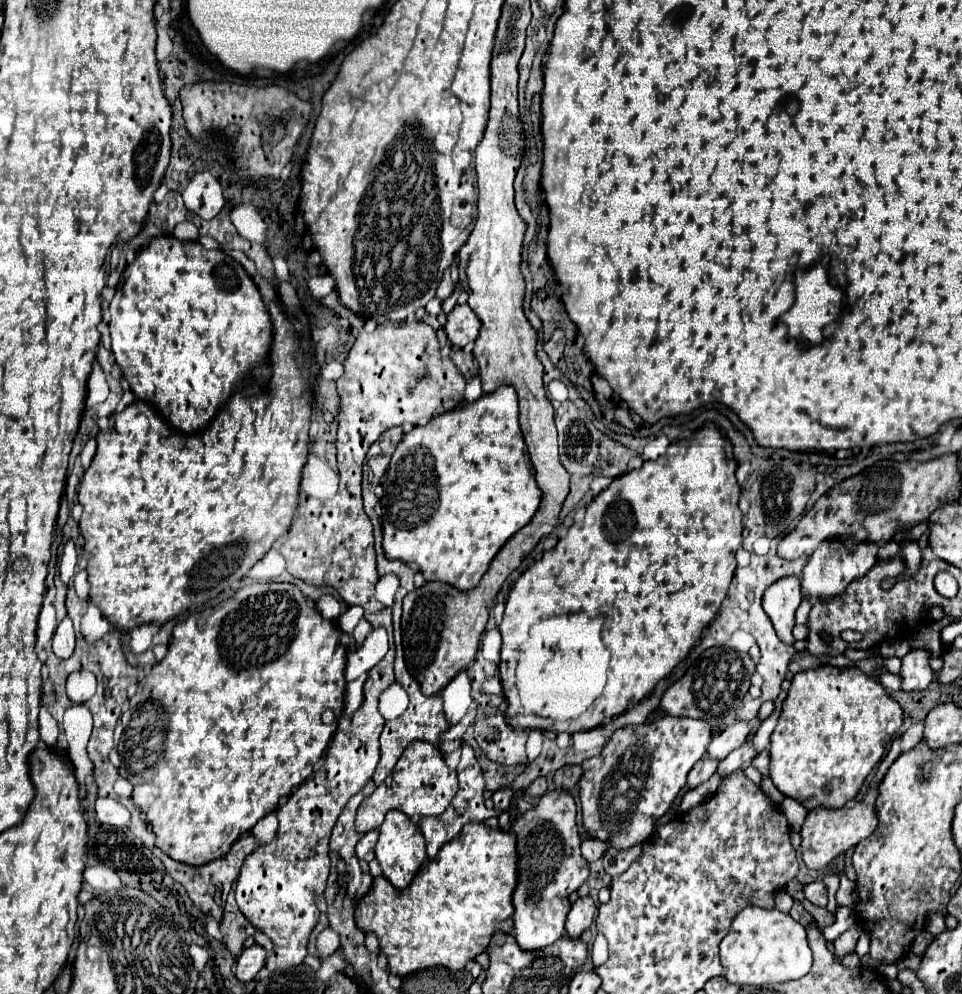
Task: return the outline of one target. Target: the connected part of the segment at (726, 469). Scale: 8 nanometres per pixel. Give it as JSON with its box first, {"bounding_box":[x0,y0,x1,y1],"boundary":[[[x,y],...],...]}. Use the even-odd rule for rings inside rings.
{"bounding_box":[499,424,743,734],"boundary":[[[707,424],[705,428],[701,428],[699,432],[695,432],[695,436],[687,438],[687,440],[679,440],[679,442],[673,442],[667,452],[663,456],[659,456],[657,460],[649,460],[645,462],[639,470],[633,470],[633,472],[627,472],[625,476],[619,476],[615,478],[609,488],[605,492],[601,492],[587,508],[585,512],[585,518],[579,522],[579,524],[573,524],[569,528],[569,532],[557,542],[557,546],[549,552],[543,554],[543,558],[539,562],[535,562],[529,570],[525,570],[519,580],[515,582],[515,586],[511,588],[511,594],[507,598],[507,604],[505,604],[505,616],[503,616],[503,622],[499,626],[499,632],[501,632],[501,638],[503,638],[503,646],[501,646],[501,662],[499,662],[499,674],[501,674],[501,684],[503,684],[503,694],[507,698],[507,712],[505,712],[505,718],[507,718],[507,724],[511,728],[525,728],[525,730],[541,730],[541,732],[547,732],[547,720],[537,720],[537,716],[543,716],[543,718],[551,718],[551,720],[569,720],[565,724],[553,724],[551,722],[551,730],[553,732],[567,732],[567,734],[575,734],[579,730],[591,730],[591,728],[597,728],[605,722],[609,722],[613,716],[617,714],[623,714],[637,698],[643,700],[645,696],[649,696],[655,688],[655,684],[665,678],[691,650],[691,646],[701,638],[701,632],[705,630],[705,626],[713,620],[713,616],[717,614],[717,608],[721,606],[721,602],[725,600],[727,596],[727,588],[733,580],[733,572],[735,572],[735,552],[737,548],[741,546],[741,532],[743,532],[743,514],[737,506],[737,500],[739,500],[739,494],[741,494],[741,488],[735,480],[735,470],[737,470],[737,462],[733,458],[733,452],[731,452],[731,442],[721,436],[721,432],[713,426],[713,424]],[[517,666],[515,670],[515,676],[517,676],[517,688],[513,688],[513,668]],[[517,690],[519,690],[519,696],[521,696],[521,706],[525,708],[525,714],[537,714],[537,716],[525,716],[521,712],[521,706],[517,704]]]}

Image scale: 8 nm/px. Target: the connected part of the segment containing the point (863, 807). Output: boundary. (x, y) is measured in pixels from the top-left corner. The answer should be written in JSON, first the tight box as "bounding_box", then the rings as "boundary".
{"bounding_box":[801,802,877,870],"boundary":[[[857,802],[851,808],[839,808],[839,810],[825,810],[825,808],[817,808],[813,812],[807,814],[803,828],[801,828],[801,852],[803,852],[803,862],[809,870],[825,870],[839,854],[847,852],[849,848],[857,846],[861,840],[869,838],[873,834],[877,826],[877,816],[875,816],[875,808],[865,804],[865,802]]]}

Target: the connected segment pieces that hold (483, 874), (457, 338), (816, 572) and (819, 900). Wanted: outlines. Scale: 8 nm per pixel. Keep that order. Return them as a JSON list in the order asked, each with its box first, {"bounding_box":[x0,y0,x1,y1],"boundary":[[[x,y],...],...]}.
[{"bounding_box":[357,822,517,976],"boundary":[[[469,822],[461,834],[445,844],[441,852],[423,868],[409,888],[397,890],[383,876],[375,878],[371,892],[357,902],[357,924],[363,932],[375,932],[379,950],[387,954],[389,972],[407,976],[415,970],[443,966],[463,970],[469,960],[475,960],[491,942],[491,936],[501,930],[513,930],[513,892],[517,888],[517,836],[499,828],[489,828],[481,822]]]},{"bounding_box":[445,304,479,348],"boundary":[[[467,304],[465,306],[455,306],[447,314],[445,332],[447,332],[447,338],[451,340],[451,344],[463,348],[465,344],[475,342],[475,338],[479,334],[479,320]]]},{"bounding_box":[801,540,877,598],"boundary":[[[831,540],[821,544],[809,558],[807,566],[803,568],[803,578],[801,578],[801,588],[803,594],[809,594],[811,598],[829,598],[837,596],[837,592],[845,590],[845,584],[849,580],[855,580],[857,576],[863,576],[873,564],[877,562],[877,546],[875,544],[859,544],[855,550],[845,548],[841,540]]]},{"bounding_box":[803,882,827,906],"boundary":[[[811,882],[803,888],[805,898],[815,906],[827,906],[827,886],[823,882]]]}]

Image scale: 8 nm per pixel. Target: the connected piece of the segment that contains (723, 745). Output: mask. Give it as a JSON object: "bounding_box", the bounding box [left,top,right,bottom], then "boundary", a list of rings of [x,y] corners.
{"bounding_box":[707,722,753,760],"boundary":[[[735,722],[735,724],[727,726],[725,730],[721,730],[719,734],[715,734],[709,744],[709,750],[707,750],[709,758],[723,760],[729,752],[739,748],[743,742],[747,742],[751,730],[753,728],[749,722]]]}

